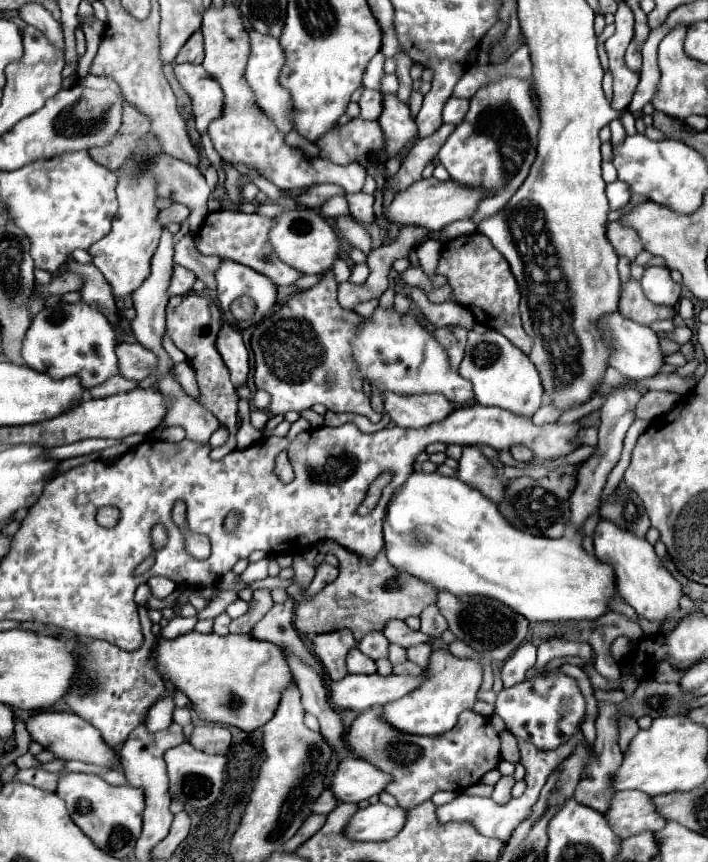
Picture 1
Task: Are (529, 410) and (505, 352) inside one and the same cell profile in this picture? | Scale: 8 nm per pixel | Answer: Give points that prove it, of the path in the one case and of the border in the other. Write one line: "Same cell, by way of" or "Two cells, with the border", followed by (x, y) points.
Same cell, by way of (535, 394)

